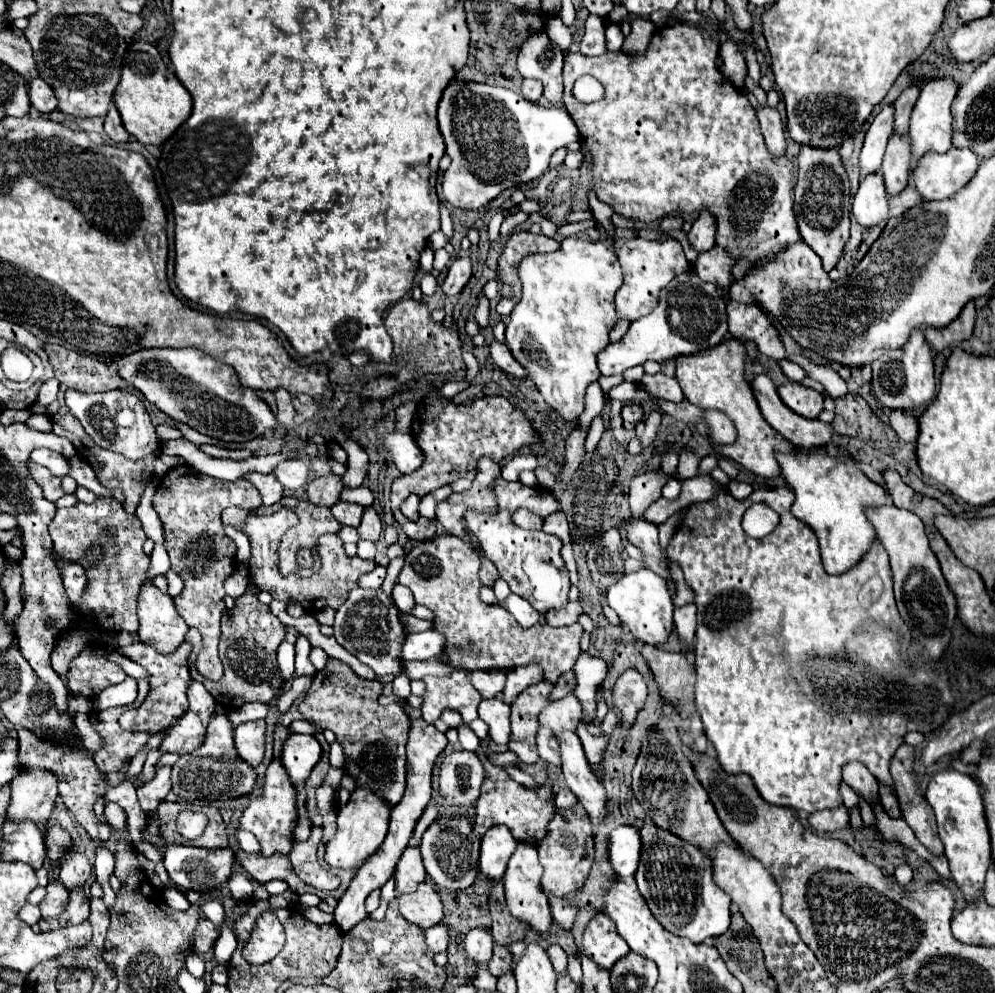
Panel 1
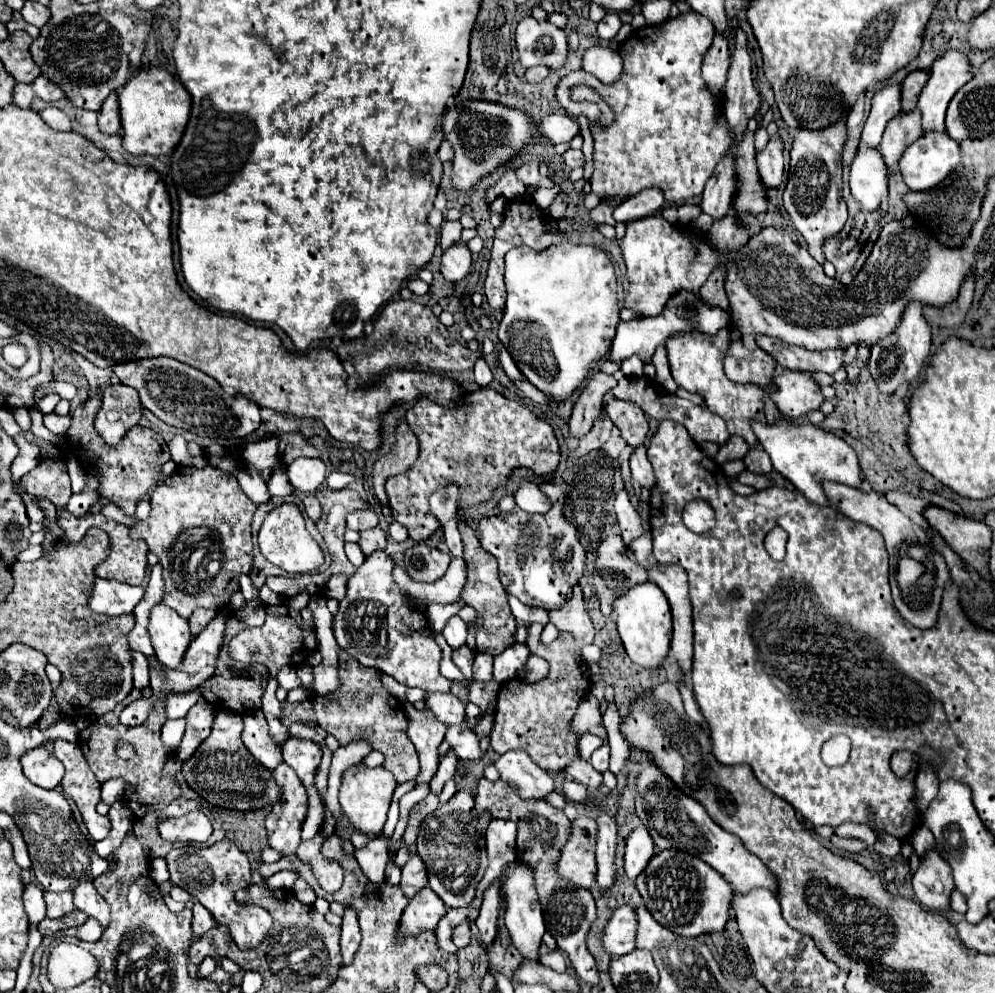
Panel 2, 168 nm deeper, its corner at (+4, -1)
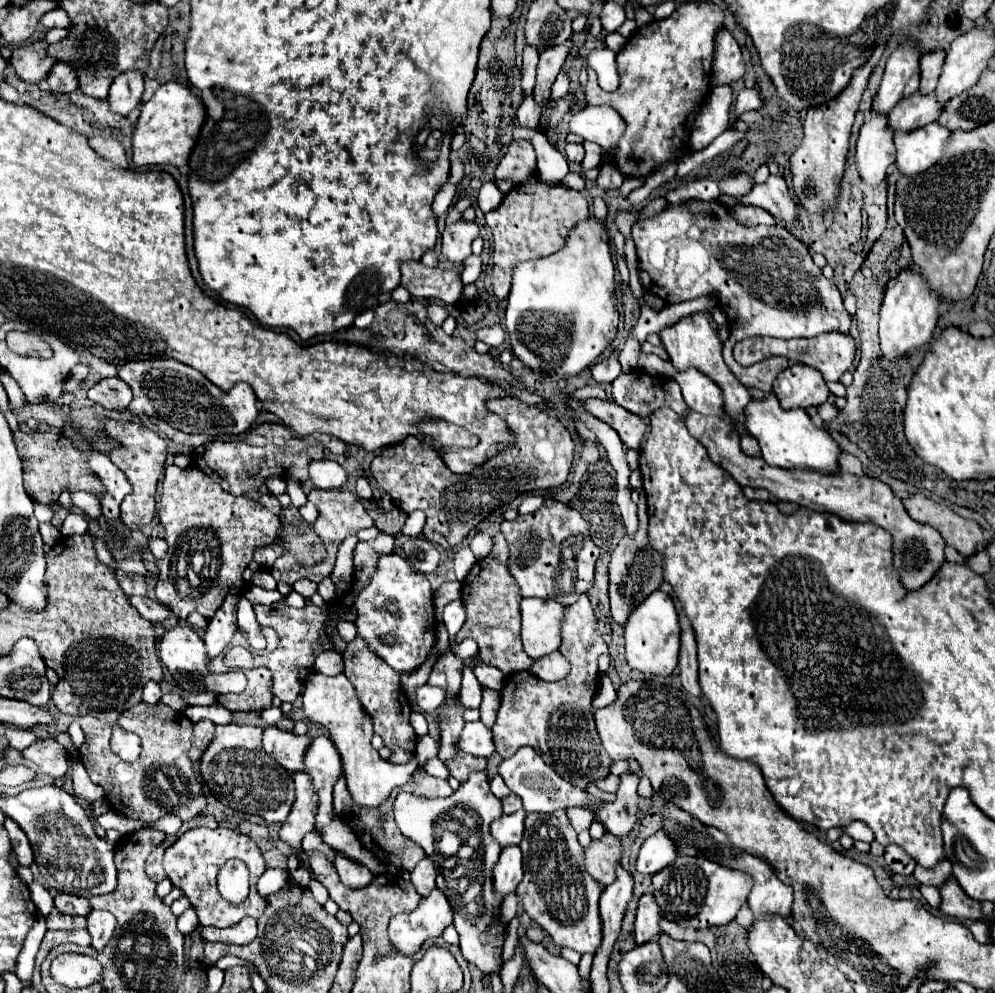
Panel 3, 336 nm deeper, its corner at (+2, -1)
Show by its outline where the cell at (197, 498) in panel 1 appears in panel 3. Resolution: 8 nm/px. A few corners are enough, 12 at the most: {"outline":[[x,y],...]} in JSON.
{"outline":[[165,469],[157,601],[211,619],[279,517]]}

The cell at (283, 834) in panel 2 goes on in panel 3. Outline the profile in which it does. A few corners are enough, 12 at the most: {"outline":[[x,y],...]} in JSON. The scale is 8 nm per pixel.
{"outline":[[295,773],[297,799],[281,827],[281,841],[301,849],[315,829],[319,797],[307,773]]}

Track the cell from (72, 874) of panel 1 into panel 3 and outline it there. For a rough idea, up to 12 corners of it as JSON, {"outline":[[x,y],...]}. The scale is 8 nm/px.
{"outline":[[91,911],[91,947],[103,949],[115,931],[115,917]]}

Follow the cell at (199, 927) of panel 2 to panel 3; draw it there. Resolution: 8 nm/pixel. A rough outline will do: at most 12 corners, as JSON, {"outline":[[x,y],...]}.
{"outline":[[243,918],[228,929],[197,927],[207,941],[247,945],[257,921]]}

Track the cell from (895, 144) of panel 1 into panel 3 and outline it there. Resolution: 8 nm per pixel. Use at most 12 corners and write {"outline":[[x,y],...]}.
{"outline":[[935,93],[909,95],[893,107],[895,131],[913,131],[937,121]]}

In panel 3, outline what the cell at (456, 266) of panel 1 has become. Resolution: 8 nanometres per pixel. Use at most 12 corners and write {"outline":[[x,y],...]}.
{"outline":[[459,219],[443,231],[443,255],[457,267],[479,235],[475,221]]}

